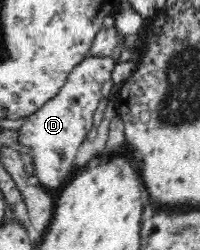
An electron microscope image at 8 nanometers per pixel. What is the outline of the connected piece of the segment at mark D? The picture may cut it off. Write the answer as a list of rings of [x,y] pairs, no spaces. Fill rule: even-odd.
[[[85,57],[73,68],[62,89],[39,110],[25,117],[24,124],[17,130],[18,144],[31,148],[29,158],[35,167],[34,175],[45,190],[57,189],[71,176],[77,151],[93,128],[93,114],[103,97],[103,85],[111,78],[115,65],[112,57]]]

